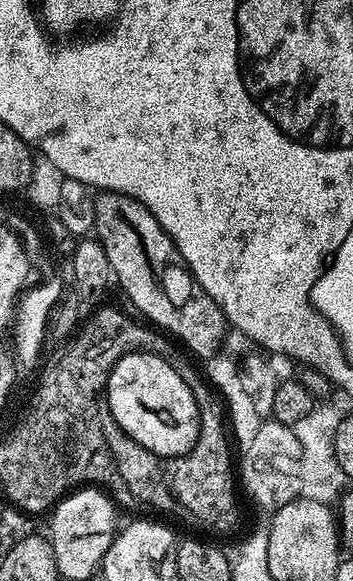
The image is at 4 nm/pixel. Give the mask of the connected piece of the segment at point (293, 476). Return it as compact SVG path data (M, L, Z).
M263 421L255 434L249 437L247 448L238 462L241 487L267 514L278 512L281 506L297 499L302 490L302 455L291 425Z

